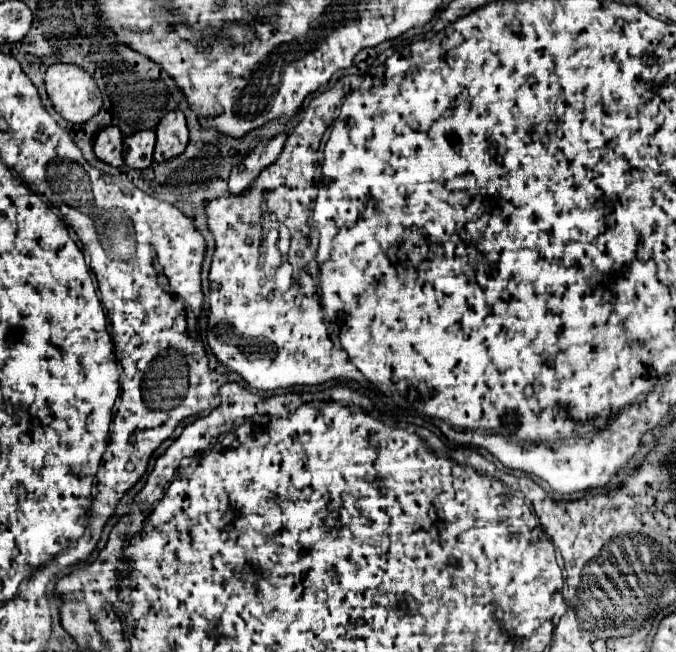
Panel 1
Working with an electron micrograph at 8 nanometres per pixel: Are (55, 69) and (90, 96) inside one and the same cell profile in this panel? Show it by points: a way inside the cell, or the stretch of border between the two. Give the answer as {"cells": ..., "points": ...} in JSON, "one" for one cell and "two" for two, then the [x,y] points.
{"cells":"one","points":[[73,86],[83,92]]}

